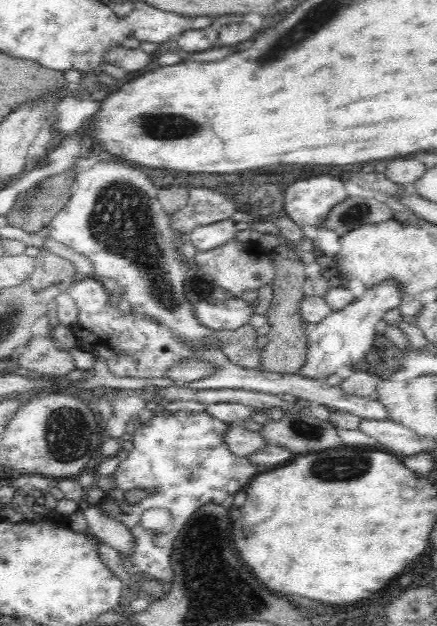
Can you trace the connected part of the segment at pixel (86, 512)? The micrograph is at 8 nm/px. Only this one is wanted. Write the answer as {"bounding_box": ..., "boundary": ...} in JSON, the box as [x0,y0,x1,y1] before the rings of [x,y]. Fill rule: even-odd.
{"bounding_box":[80,506,133,554],"boundary":[[[82,506],[80,508],[82,517],[86,520],[88,527],[95,536],[104,540],[109,546],[122,554],[129,554],[133,548],[133,537],[131,531],[119,521],[107,516],[99,507]]]}

